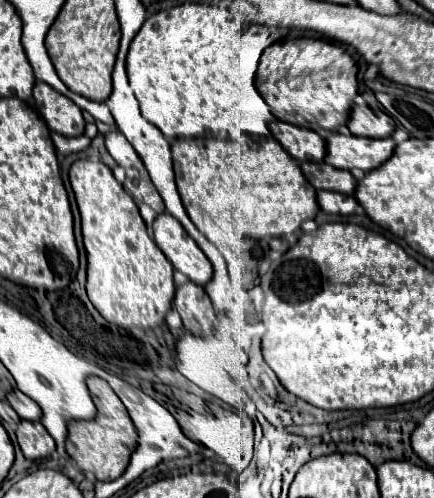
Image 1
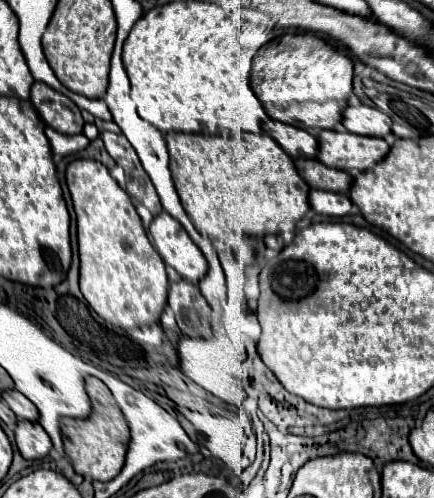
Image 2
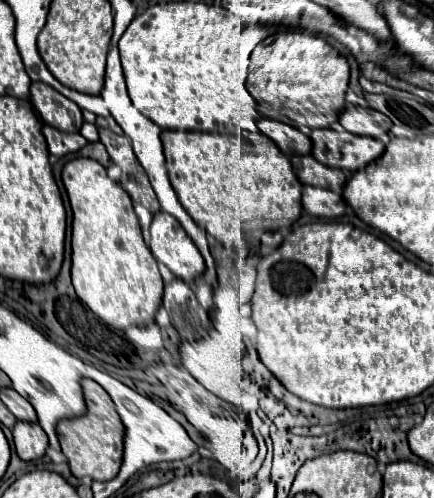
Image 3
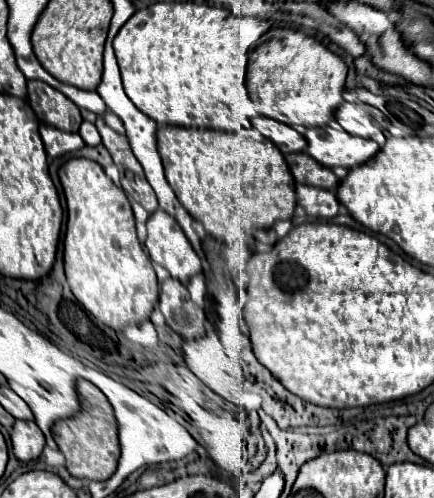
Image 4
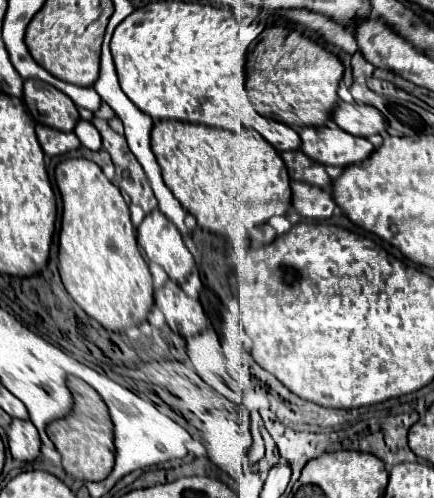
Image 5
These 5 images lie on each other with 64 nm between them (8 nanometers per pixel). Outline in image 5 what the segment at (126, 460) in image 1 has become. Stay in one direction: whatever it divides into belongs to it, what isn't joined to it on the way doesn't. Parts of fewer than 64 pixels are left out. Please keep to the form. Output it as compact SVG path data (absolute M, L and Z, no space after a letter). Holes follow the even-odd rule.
M70 376L68 388L74 396L74 410L62 418L48 424L46 432L50 440L54 442L56 450L62 454L62 466L64 470L76 478L76 480L104 480L112 468L116 458L116 446L114 446L114 424L108 412L106 402L102 396L84 380Z

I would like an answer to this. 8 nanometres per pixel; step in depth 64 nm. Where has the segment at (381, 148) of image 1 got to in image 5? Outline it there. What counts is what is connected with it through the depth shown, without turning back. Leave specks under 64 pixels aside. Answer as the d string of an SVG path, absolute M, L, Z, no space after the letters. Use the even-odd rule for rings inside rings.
M326 126L304 128L300 132L302 152L324 166L352 166L366 160L374 146L366 138L352 136L344 130L332 130Z

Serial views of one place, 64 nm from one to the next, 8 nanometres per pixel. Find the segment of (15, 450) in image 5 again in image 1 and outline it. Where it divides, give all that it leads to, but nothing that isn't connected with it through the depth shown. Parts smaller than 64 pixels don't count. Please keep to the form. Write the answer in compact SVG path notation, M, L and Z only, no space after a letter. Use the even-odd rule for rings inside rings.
M22 420L18 430L16 430L16 438L18 438L18 444L20 444L20 448L28 460L46 458L56 450L52 436L42 426L42 422Z

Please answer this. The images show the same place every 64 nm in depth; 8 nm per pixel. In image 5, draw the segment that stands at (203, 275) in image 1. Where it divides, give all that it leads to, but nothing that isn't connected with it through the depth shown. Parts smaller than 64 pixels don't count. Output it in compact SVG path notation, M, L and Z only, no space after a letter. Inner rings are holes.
M160 210L150 212L140 224L138 244L144 248L146 258L160 264L178 284L184 284L196 270L196 260L186 248L182 234L166 216L160 216Z

